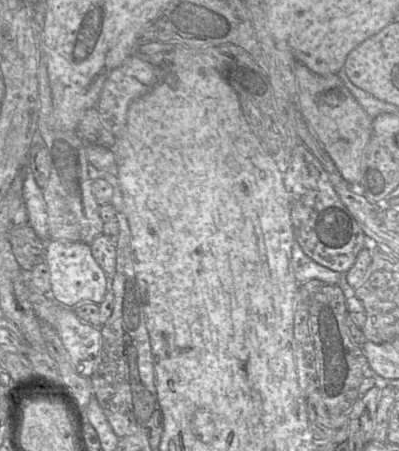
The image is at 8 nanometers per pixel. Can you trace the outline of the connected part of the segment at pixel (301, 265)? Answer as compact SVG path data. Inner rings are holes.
M295 241L292 247L292 268L299 284L318 279L326 285L338 285L344 274L324 267L308 257Z

